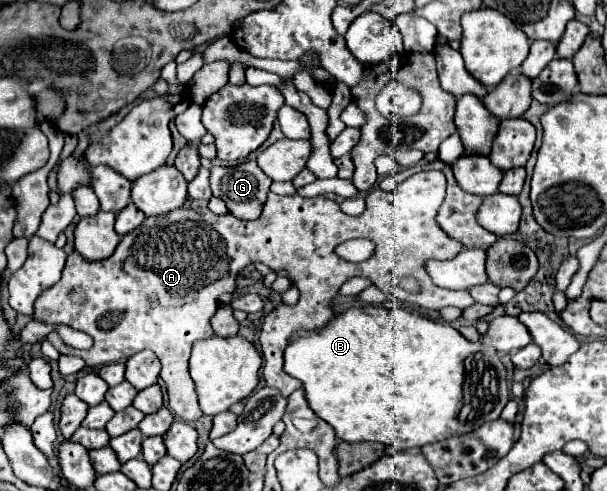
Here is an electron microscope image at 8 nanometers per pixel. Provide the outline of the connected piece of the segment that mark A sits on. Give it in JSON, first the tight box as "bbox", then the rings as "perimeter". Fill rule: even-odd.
{"bbox":[33,171,475,423],"perimeter":[[[421,171],[421,173],[415,173],[413,177],[405,179],[399,185],[399,191],[395,191],[395,193],[387,193],[383,189],[369,191],[367,197],[365,197],[367,209],[359,217],[345,215],[339,209],[339,205],[335,201],[327,199],[327,197],[305,199],[297,193],[291,195],[291,197],[281,197],[281,195],[269,193],[267,203],[263,205],[263,213],[255,221],[241,221],[241,219],[233,217],[231,213],[215,215],[207,207],[203,207],[203,209],[179,207],[179,209],[175,209],[171,213],[165,213],[165,215],[147,217],[135,231],[127,233],[119,241],[115,253],[107,259],[89,263],[89,261],[81,259],[79,253],[73,251],[67,257],[63,275],[57,281],[57,285],[47,289],[37,299],[33,317],[37,321],[43,321],[43,323],[71,323],[73,329],[89,333],[95,341],[93,349],[89,349],[89,351],[75,351],[75,349],[67,347],[59,339],[57,333],[51,333],[47,337],[47,341],[61,355],[81,357],[85,361],[85,367],[89,367],[89,369],[103,367],[103,365],[109,365],[109,363],[117,363],[119,359],[129,359],[133,353],[143,351],[143,349],[153,351],[163,365],[163,381],[167,385],[169,405],[171,405],[173,413],[177,417],[181,417],[183,421],[193,423],[199,417],[203,417],[203,413],[199,409],[195,383],[193,383],[193,379],[189,375],[189,369],[187,369],[191,347],[193,347],[195,341],[209,339],[213,335],[209,319],[219,309],[219,297],[223,293],[233,293],[237,289],[235,279],[237,279],[239,271],[249,263],[261,261],[261,263],[269,265],[273,271],[287,271],[291,283],[295,283],[295,287],[300,292],[298,303],[293,306],[281,304],[264,317],[259,336],[263,361],[265,361],[263,379],[269,387],[279,389],[283,397],[289,397],[297,387],[301,387],[301,381],[287,375],[283,371],[283,365],[281,365],[283,363],[283,351],[289,343],[289,337],[295,331],[301,331],[301,329],[305,329],[305,331],[323,329],[335,315],[333,309],[331,309],[331,301],[339,293],[339,287],[347,279],[351,279],[355,275],[369,277],[389,297],[393,295],[399,301],[413,303],[413,305],[419,305],[419,307],[423,305],[423,309],[437,309],[439,311],[439,309],[449,307],[449,305],[459,307],[459,309],[467,309],[469,305],[475,303],[469,293],[449,291],[449,289],[441,289],[441,287],[433,285],[433,281],[429,279],[429,275],[423,267],[423,263],[429,257],[451,259],[463,249],[463,245],[457,243],[455,239],[451,239],[449,235],[445,235],[435,221],[435,215],[437,215],[437,211],[443,203],[443,197],[445,197],[445,175],[441,171]],[[355,237],[371,239],[375,243],[375,253],[361,263],[343,261],[335,253],[335,247],[339,243],[343,243],[347,239],[355,239]],[[401,277],[413,277],[419,283],[419,293],[403,291],[397,285],[397,279],[401,279]]]}

